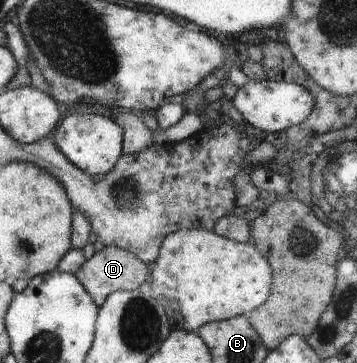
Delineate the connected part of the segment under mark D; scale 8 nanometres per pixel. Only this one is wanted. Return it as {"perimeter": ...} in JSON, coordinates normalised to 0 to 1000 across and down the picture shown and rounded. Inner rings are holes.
{"perimeter":[[[294,680],[246,716],[216,760],[238,793],[246,796],[246,804],[266,821],[269,837],[283,848],[303,835],[305,815],[322,804],[339,799],[384,802],[406,777],[420,777],[426,749],[426,736],[406,727],[378,697],[331,680]]]}

